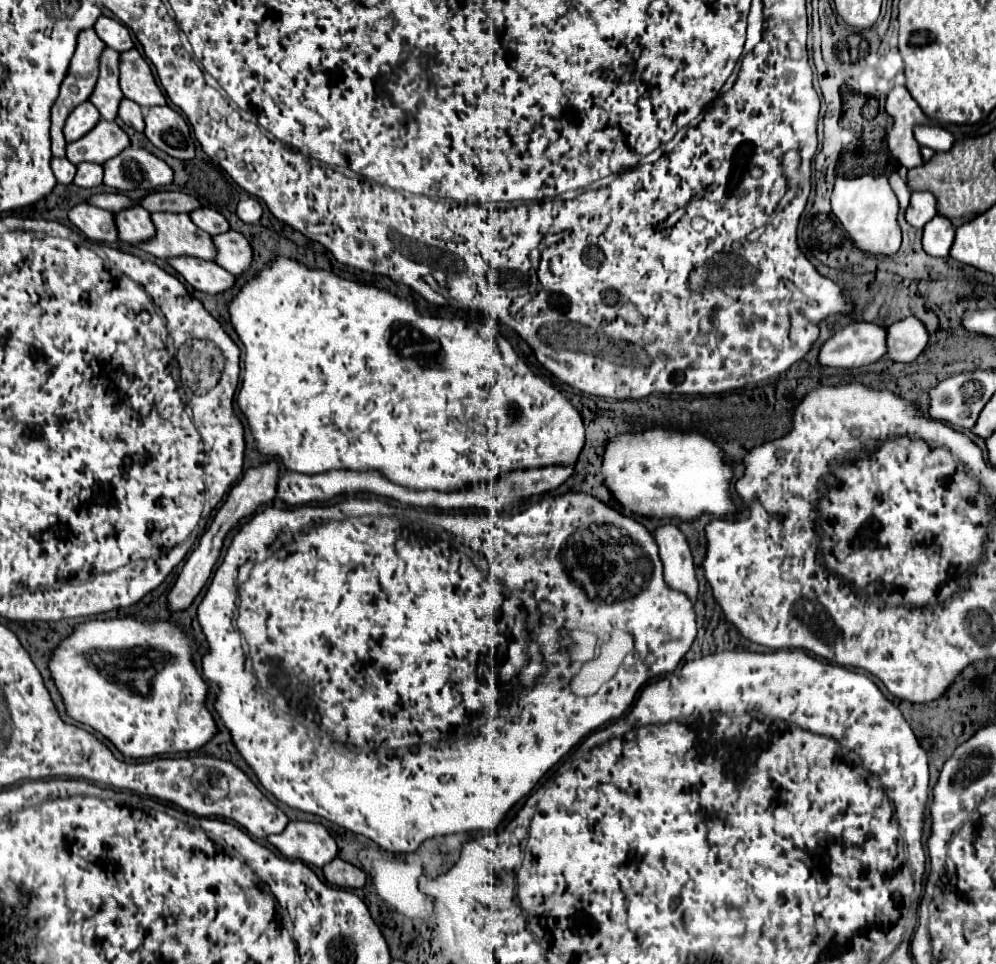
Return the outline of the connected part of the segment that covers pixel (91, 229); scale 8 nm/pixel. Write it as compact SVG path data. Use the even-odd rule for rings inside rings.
M82 203L82 205L76 205L68 213L68 219L92 241L98 241L98 243L116 243L118 241L114 213L98 209L90 203Z

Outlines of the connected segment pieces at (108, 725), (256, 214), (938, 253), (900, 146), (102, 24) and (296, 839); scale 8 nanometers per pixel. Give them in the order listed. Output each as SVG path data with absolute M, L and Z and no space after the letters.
M134 617L88 621L74 629L52 653L50 671L64 699L68 715L108 737L126 757L154 757L164 753L194 751L216 733L216 723L206 709L206 683L192 663L194 641L180 627L164 623L142 623Z
M250 197L250 199L244 199L238 203L236 213L244 223L258 223L262 217L262 207L254 197Z
M936 215L926 227L924 227L924 237L922 237L922 245L924 251L932 257L946 257L950 253L954 241L954 225L942 217Z
M894 87L888 93L886 113L894 119L894 127L887 133L887 148L906 169L920 167L920 145L914 139L914 127L932 125L932 121L914 103L906 87Z
M100 17L100 19L96 21L96 25L94 25L94 31L100 35L100 39L102 39L108 47L116 49L118 53L124 53L124 51L134 49L130 31L128 31L122 23L118 23L118 21L114 21L114 19Z
M290 821L288 827L278 833L278 835L270 835L268 841L288 859L300 859L308 865L316 865L316 867L324 867L326 863L330 863L336 855L338 855L338 847L336 841L330 837L328 829L322 823L310 823L310 821Z

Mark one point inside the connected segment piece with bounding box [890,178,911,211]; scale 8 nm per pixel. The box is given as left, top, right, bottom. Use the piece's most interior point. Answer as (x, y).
(901, 190)

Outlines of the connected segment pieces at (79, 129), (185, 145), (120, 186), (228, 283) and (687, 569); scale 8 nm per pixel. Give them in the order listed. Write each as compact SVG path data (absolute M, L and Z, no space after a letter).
M90 101L80 103L80 107L76 107L72 111L72 115L68 115L68 121L64 125L64 137L66 137L66 141L72 143L72 141L80 139L80 135L86 135L88 129L96 127L98 121L100 121L98 109Z
M150 107L146 111L146 137L160 151L176 159L194 159L196 141L190 125L170 107Z
M128 147L104 163L104 183L118 191L158 191L172 185L174 171L146 149Z
M174 257L168 263L198 291L216 295L232 289L236 285L236 277L228 273L224 267L214 261L202 261L196 257Z
M664 523L654 531L654 539L658 543L660 559L664 563L664 579L670 587L684 591L694 601L698 595L698 581L684 533L676 525Z

